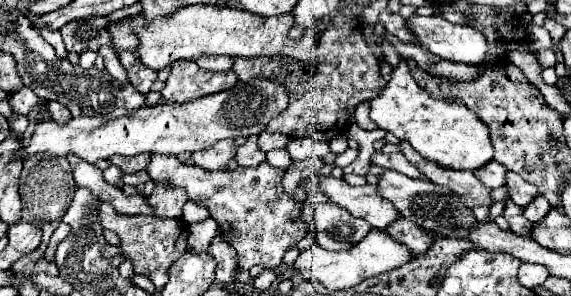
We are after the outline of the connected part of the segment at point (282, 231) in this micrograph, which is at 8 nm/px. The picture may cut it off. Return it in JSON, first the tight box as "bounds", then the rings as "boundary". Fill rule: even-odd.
{"bounds":[147,156,311,270],"boundary":[[[153,156],[147,172],[153,182],[169,180],[173,186],[187,188],[189,200],[205,206],[221,228],[221,238],[229,242],[239,254],[239,268],[251,270],[253,266],[277,268],[289,248],[295,248],[299,240],[311,230],[309,222],[301,216],[303,204],[293,200],[281,184],[283,168],[273,168],[261,162],[255,168],[237,166],[235,170],[209,172],[199,166],[187,166],[177,156]]]}

